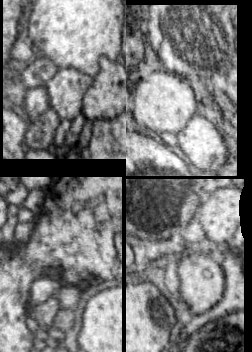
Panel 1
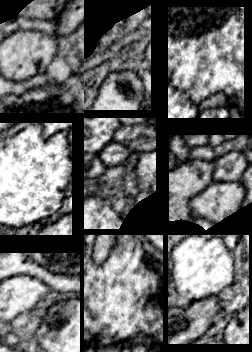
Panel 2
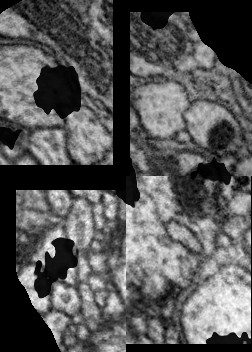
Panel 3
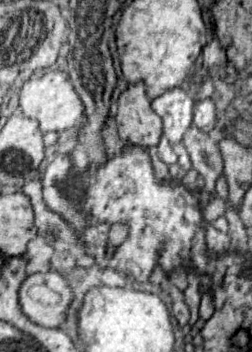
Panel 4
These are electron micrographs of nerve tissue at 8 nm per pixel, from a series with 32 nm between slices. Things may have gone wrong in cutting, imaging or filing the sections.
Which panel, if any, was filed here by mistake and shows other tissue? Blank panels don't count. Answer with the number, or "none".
none

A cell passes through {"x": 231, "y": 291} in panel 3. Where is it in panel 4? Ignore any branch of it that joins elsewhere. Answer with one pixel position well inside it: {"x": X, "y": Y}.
{"x": 128, "y": 333}

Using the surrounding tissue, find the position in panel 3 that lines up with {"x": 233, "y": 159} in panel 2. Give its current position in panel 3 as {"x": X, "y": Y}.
{"x": 74, "y": 301}

